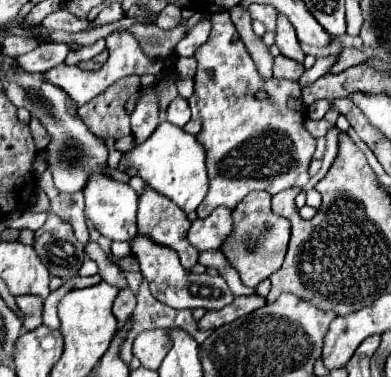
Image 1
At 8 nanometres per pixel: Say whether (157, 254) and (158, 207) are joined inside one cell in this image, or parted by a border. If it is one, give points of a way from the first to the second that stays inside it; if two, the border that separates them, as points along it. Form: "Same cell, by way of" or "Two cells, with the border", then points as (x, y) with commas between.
Two cells, with the border (138, 232), (151, 237), (159, 245), (166, 245), (174, 249), (178, 253), (181, 265), (187, 271), (191, 270)

